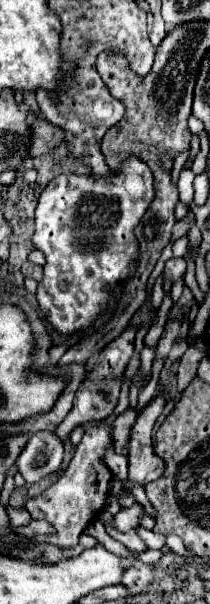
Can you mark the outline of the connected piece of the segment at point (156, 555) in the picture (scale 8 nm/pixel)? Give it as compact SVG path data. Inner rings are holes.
M144 550L144 552L130 552L136 560L142 560L146 564L156 564L160 558L162 558L162 552L160 550Z

